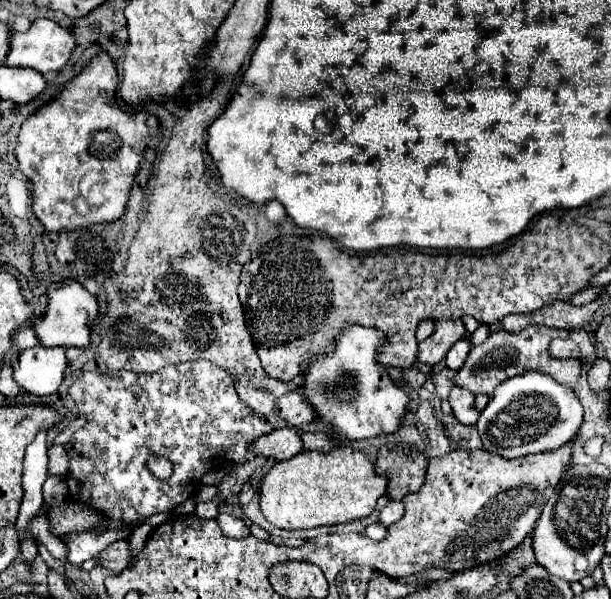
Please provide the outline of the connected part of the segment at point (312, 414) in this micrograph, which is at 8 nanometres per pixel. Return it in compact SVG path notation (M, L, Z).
M291 392L279 398L275 402L275 410L279 412L279 416L283 416L289 422L289 426L295 426L295 428L307 426L317 418L317 412L313 410L313 406L299 392Z

